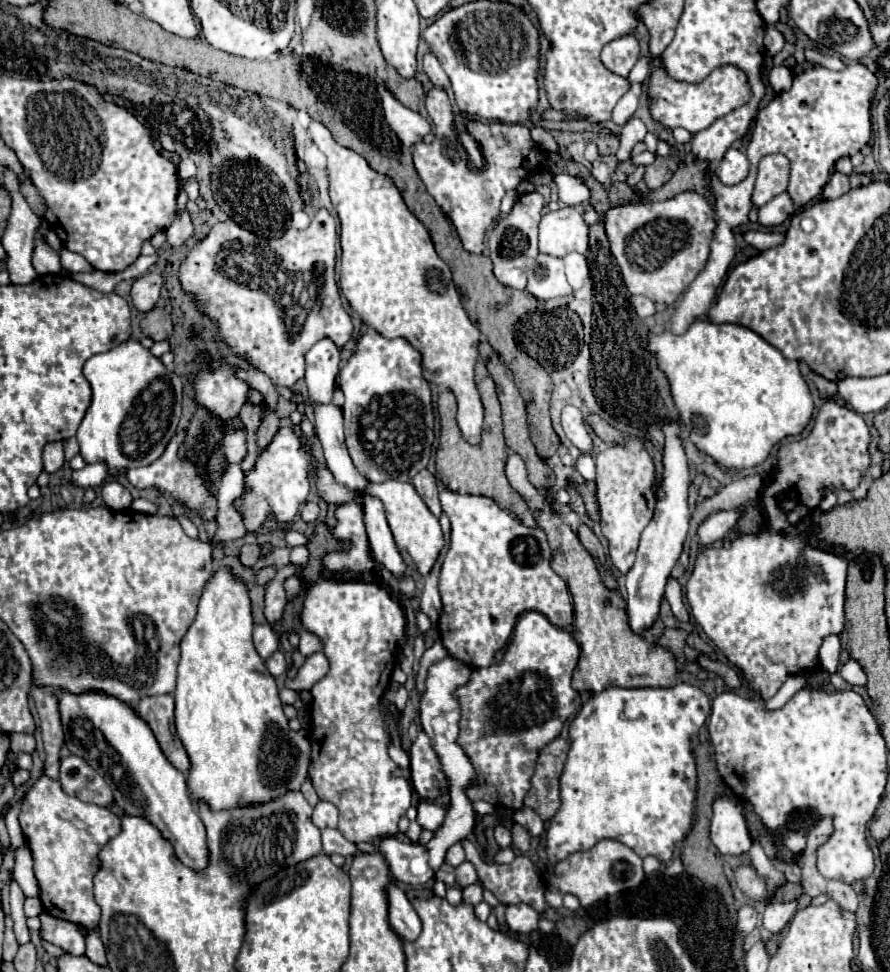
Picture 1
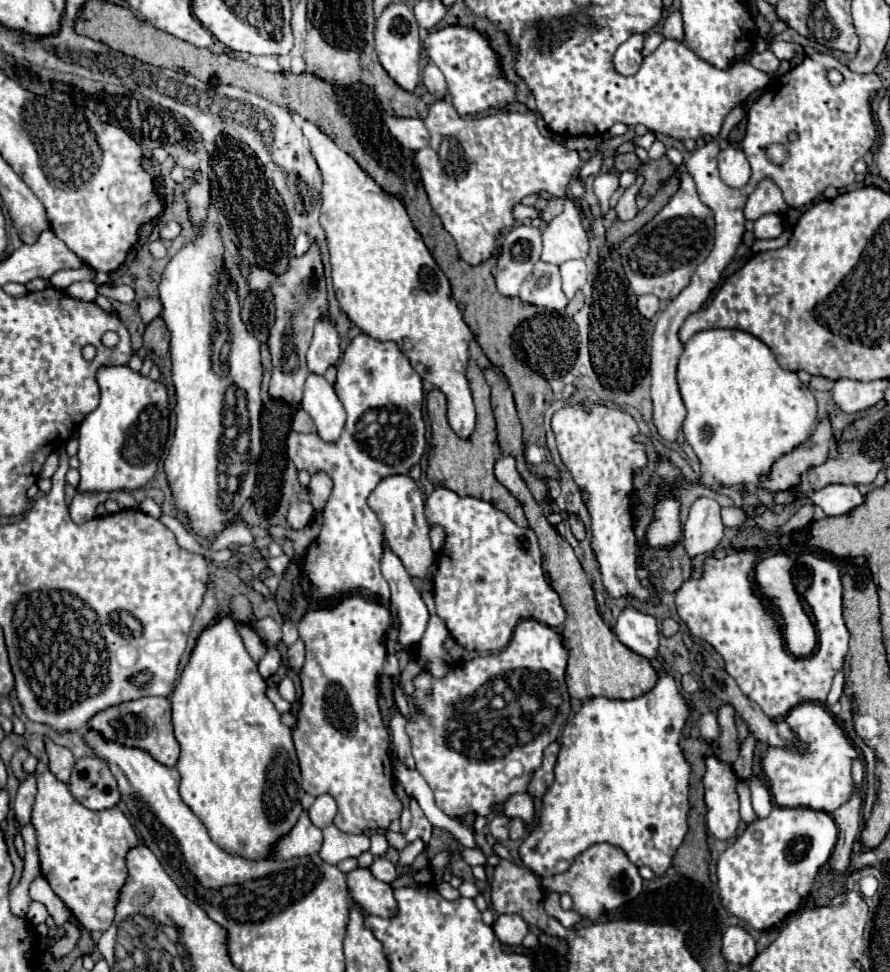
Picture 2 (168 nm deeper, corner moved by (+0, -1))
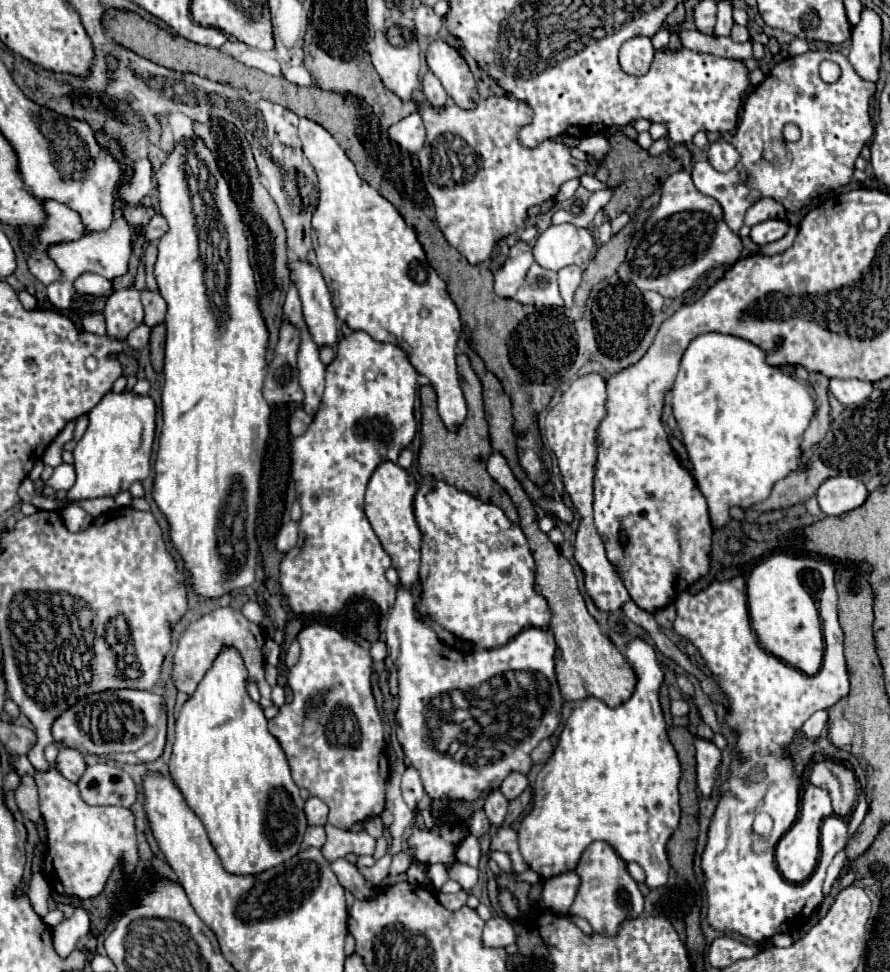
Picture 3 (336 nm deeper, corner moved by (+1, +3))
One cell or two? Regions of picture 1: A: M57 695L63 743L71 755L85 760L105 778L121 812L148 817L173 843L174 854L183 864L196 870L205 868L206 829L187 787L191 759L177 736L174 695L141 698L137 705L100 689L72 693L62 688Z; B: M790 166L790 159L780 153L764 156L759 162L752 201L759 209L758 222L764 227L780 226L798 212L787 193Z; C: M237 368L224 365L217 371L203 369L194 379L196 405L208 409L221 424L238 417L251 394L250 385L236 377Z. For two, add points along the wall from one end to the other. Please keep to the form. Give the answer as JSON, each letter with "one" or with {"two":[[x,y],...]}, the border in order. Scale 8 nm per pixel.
{"A":{"two":[[135,705],[134,709],[148,725],[162,753],[185,775]]},"B":{"two":[[786,191],[773,196],[758,208]]},"C":"one"}

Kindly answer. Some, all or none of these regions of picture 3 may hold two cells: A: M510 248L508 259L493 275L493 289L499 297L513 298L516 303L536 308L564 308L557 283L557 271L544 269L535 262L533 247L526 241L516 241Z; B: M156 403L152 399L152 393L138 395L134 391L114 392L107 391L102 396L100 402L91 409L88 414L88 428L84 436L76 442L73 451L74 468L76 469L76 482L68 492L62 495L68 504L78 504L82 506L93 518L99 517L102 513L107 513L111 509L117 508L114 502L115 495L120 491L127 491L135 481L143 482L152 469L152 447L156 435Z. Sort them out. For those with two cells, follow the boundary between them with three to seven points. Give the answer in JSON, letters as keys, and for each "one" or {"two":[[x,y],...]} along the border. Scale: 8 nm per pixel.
{"A":{"two":[[534,261],[527,270],[515,295],[512,297]]},"B":{"two":[[112,498],[107,495],[76,500],[74,502]]}}

